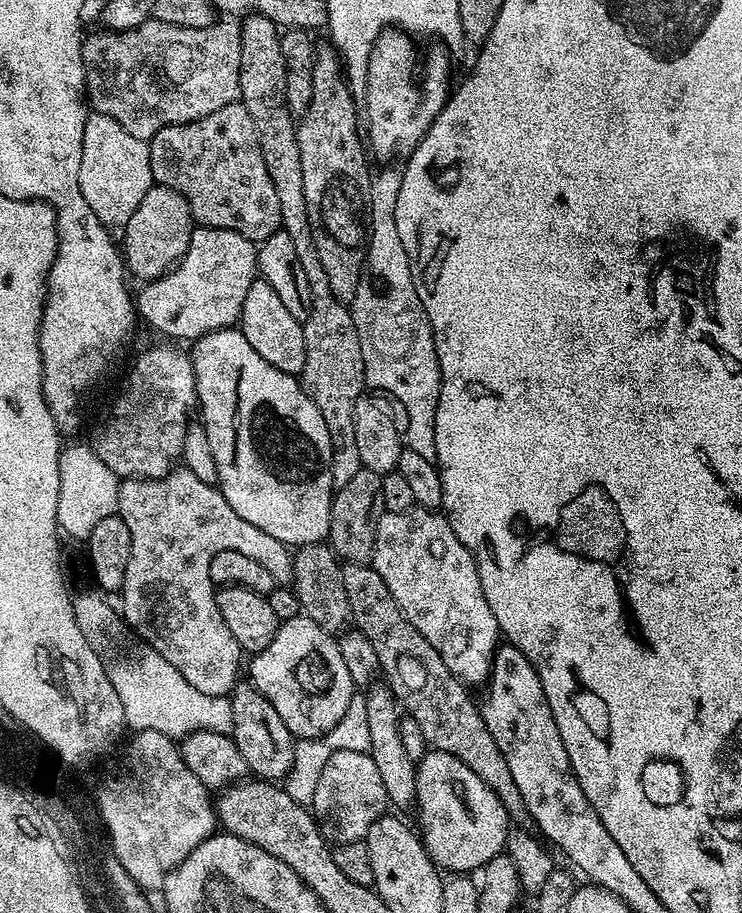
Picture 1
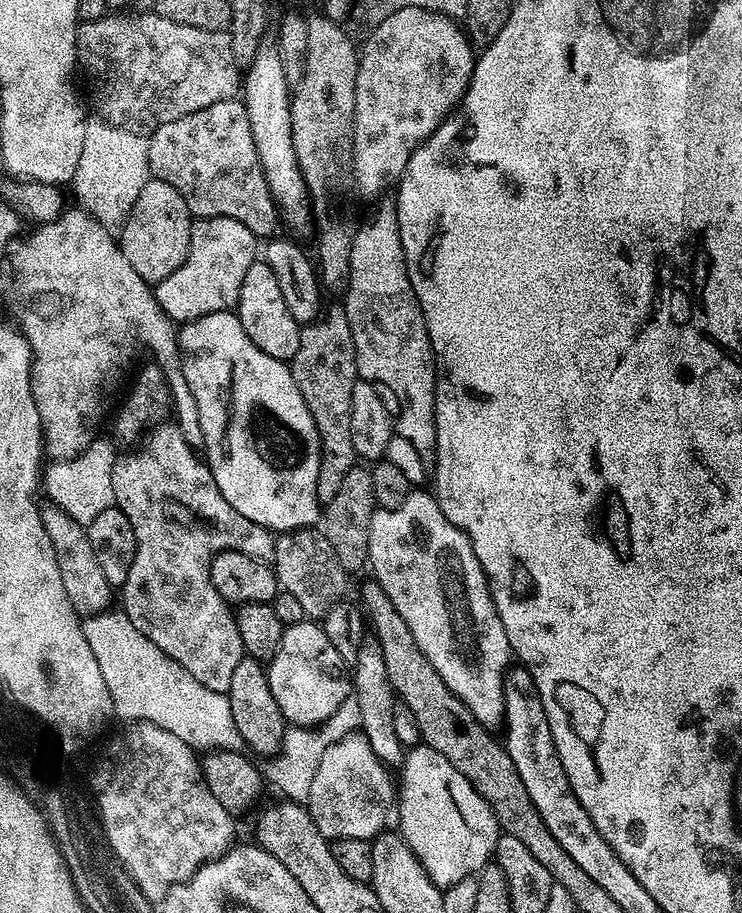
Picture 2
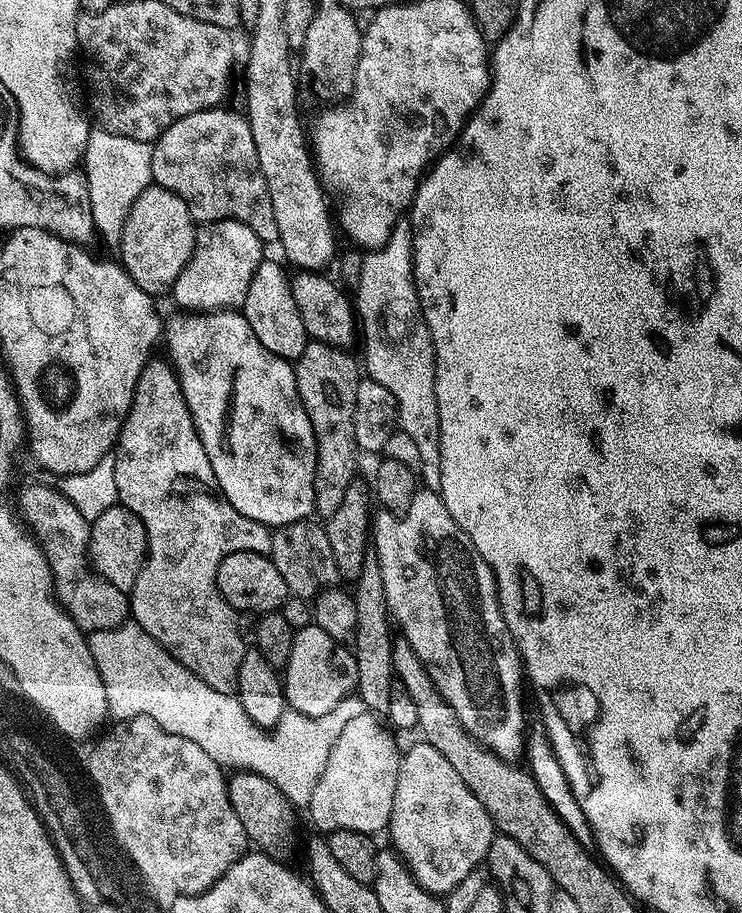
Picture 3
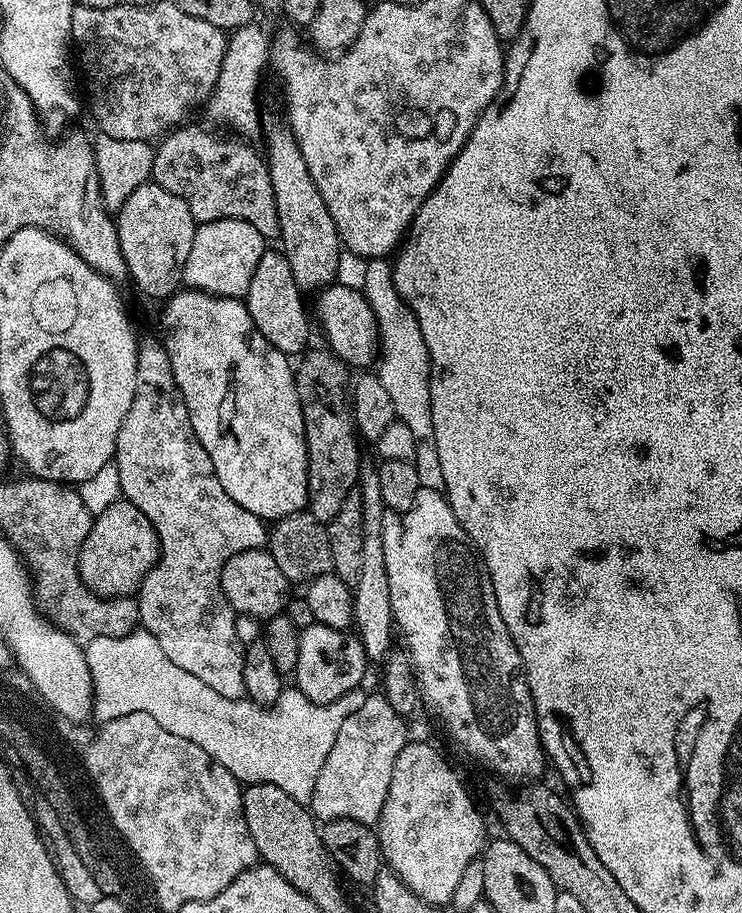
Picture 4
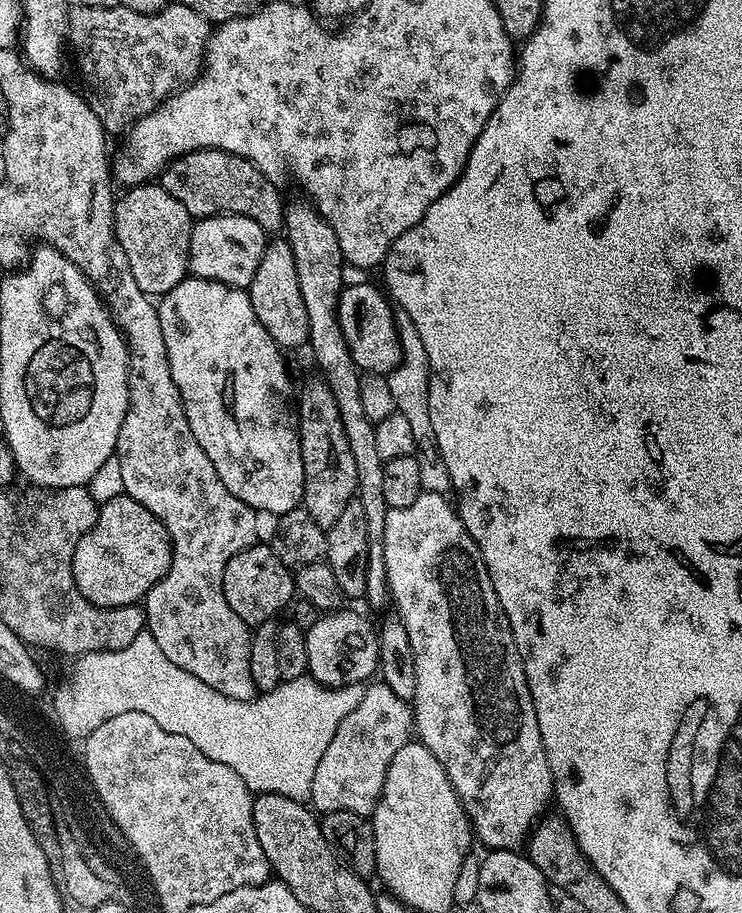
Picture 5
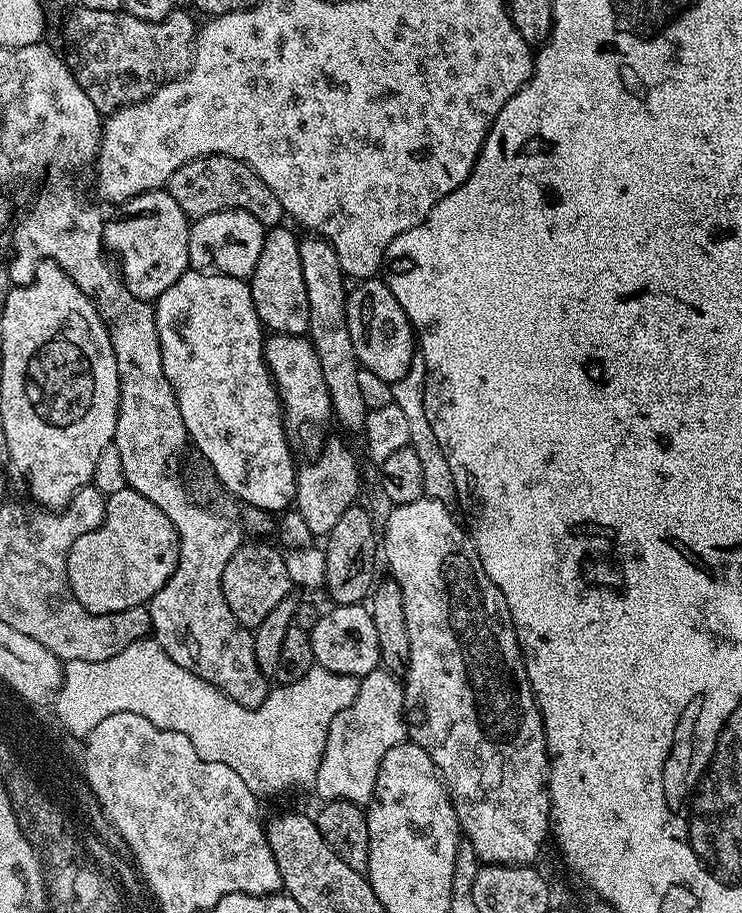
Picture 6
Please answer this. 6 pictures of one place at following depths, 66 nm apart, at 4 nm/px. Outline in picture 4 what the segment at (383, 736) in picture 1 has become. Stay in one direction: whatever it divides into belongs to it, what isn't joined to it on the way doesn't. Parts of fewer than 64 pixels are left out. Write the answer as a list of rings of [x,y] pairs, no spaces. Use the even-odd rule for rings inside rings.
[[[368,462],[361,463],[358,491],[362,498],[362,570],[358,582],[352,588],[352,619],[354,621],[355,635],[359,636],[362,646],[366,650],[369,661],[383,661],[385,654],[391,652],[394,647],[394,621],[392,619],[392,607],[390,606],[390,577],[386,575],[386,554],[382,550],[382,526],[384,525],[384,513],[386,511],[382,502],[382,489],[378,486],[377,465]]]

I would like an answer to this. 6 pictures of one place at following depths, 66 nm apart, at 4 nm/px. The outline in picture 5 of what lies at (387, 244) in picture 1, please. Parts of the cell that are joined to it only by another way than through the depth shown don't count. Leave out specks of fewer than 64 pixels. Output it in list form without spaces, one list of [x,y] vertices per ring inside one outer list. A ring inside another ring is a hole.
[[[402,311],[396,312],[396,329],[400,335],[400,361],[393,372],[388,373],[386,379],[390,390],[394,393],[396,411],[401,412],[410,422],[410,431],[414,433],[418,462],[418,474],[422,478],[421,489],[433,492],[439,496],[448,496],[452,492],[452,479],[446,470],[446,462],[442,462],[440,452],[436,448],[434,425],[430,423],[430,398],[428,397],[428,379],[430,366],[426,346],[422,346],[422,338],[418,338],[418,330],[414,330],[414,322]]]

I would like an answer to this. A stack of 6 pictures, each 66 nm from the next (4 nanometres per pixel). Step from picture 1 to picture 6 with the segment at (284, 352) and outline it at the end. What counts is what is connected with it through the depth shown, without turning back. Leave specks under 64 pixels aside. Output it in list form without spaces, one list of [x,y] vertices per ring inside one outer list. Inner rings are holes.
[[[284,227],[269,228],[264,233],[262,255],[250,277],[254,310],[269,333],[277,336],[304,336],[310,326],[310,302],[306,302],[302,258],[298,255],[300,240]]]

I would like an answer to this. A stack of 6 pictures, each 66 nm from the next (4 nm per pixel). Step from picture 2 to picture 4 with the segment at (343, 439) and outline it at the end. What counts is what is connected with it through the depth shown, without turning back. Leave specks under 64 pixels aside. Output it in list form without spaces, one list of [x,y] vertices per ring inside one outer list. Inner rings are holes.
[[[331,350],[324,352],[303,353],[302,359],[295,365],[296,389],[302,406],[304,433],[306,434],[306,450],[308,451],[308,507],[307,512],[317,518],[318,522],[328,525],[338,514],[342,502],[346,502],[346,494],[357,487],[360,478],[361,441],[356,431],[356,421],[352,419],[352,402],[350,399],[350,369],[343,360],[339,360]]]

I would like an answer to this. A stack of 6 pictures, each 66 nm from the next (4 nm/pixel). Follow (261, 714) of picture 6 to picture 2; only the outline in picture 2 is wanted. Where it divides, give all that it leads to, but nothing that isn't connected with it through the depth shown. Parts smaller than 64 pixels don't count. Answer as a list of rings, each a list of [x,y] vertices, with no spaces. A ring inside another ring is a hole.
[[[123,610],[85,615],[82,627],[86,634],[86,642],[90,642],[90,650],[94,650],[94,658],[98,658],[98,670],[102,670],[106,686],[110,686],[110,698],[117,717],[121,716],[124,722],[147,722],[162,726],[162,730],[178,734],[182,742],[197,750],[217,748],[236,750],[241,747],[242,741],[232,721],[227,695],[202,686],[202,682],[198,682],[194,674],[178,666],[174,658],[170,658],[161,648],[154,646],[154,642],[150,642],[150,638],[146,638],[146,634],[142,634],[142,630],[134,626],[134,622],[130,622],[130,618]],[[349,698],[342,702],[342,706],[338,706],[338,710],[334,710],[334,714],[329,720],[324,721],[319,726],[311,728],[289,727],[284,733],[284,744],[279,753],[267,761],[267,783],[271,787],[273,784],[280,791],[279,795],[281,797],[297,802],[307,801],[310,786],[313,785],[315,771],[318,770],[319,763],[327,748],[355,733],[359,726],[360,711],[358,710],[358,702],[354,698]]]

